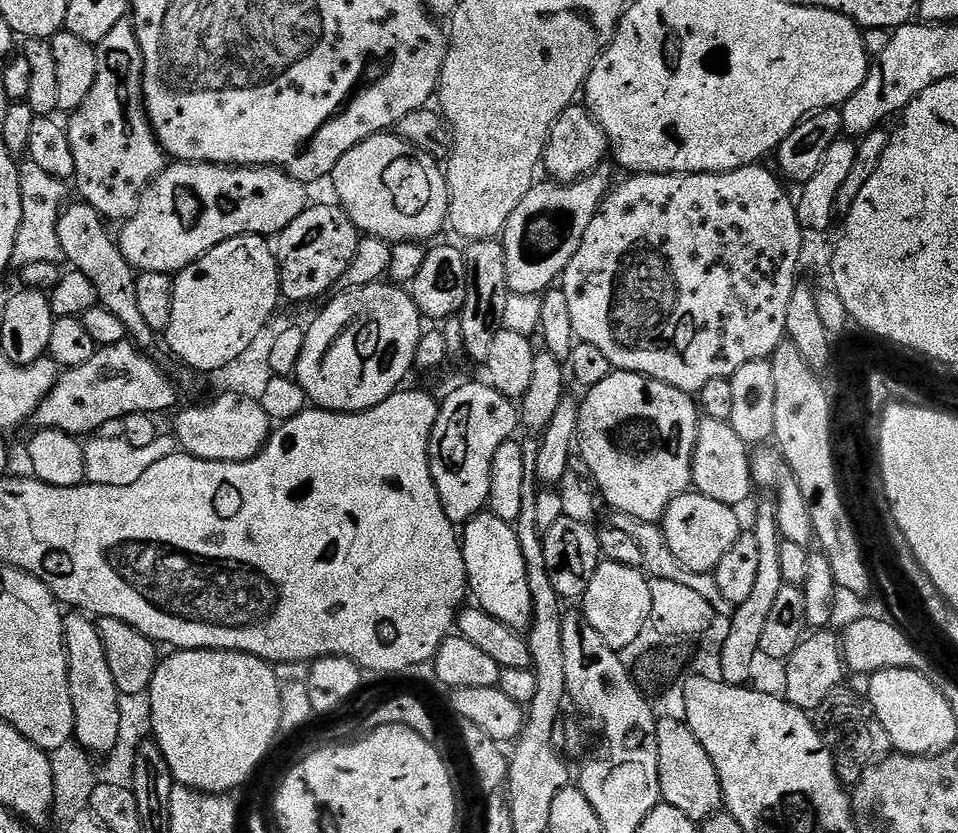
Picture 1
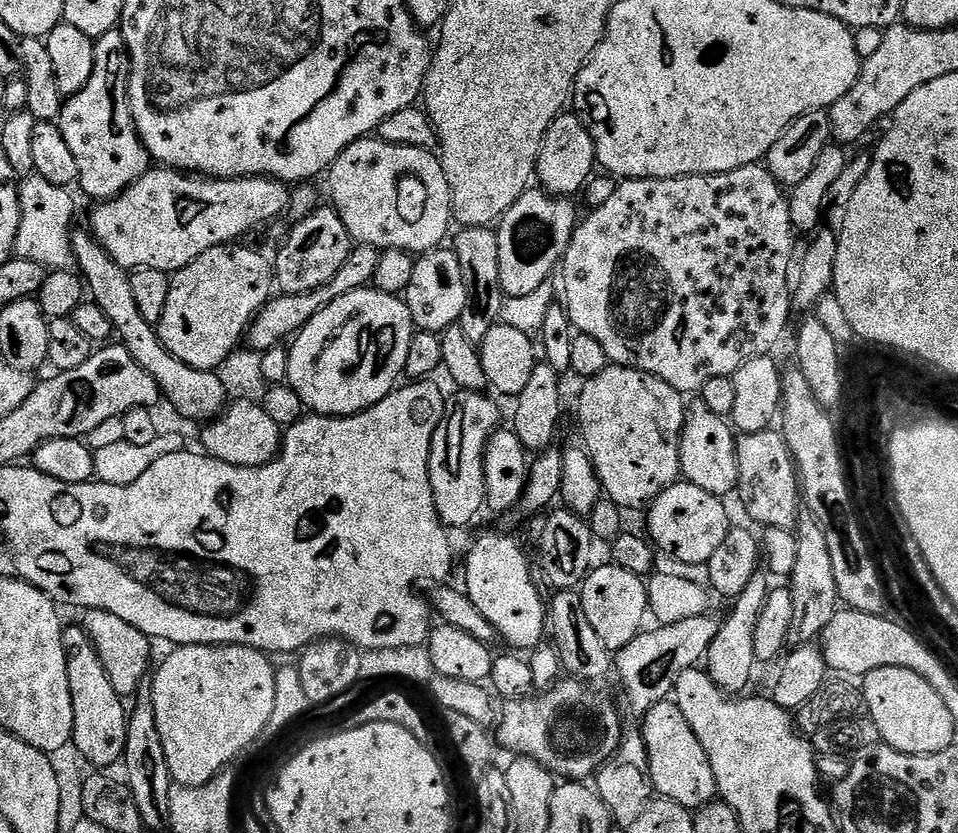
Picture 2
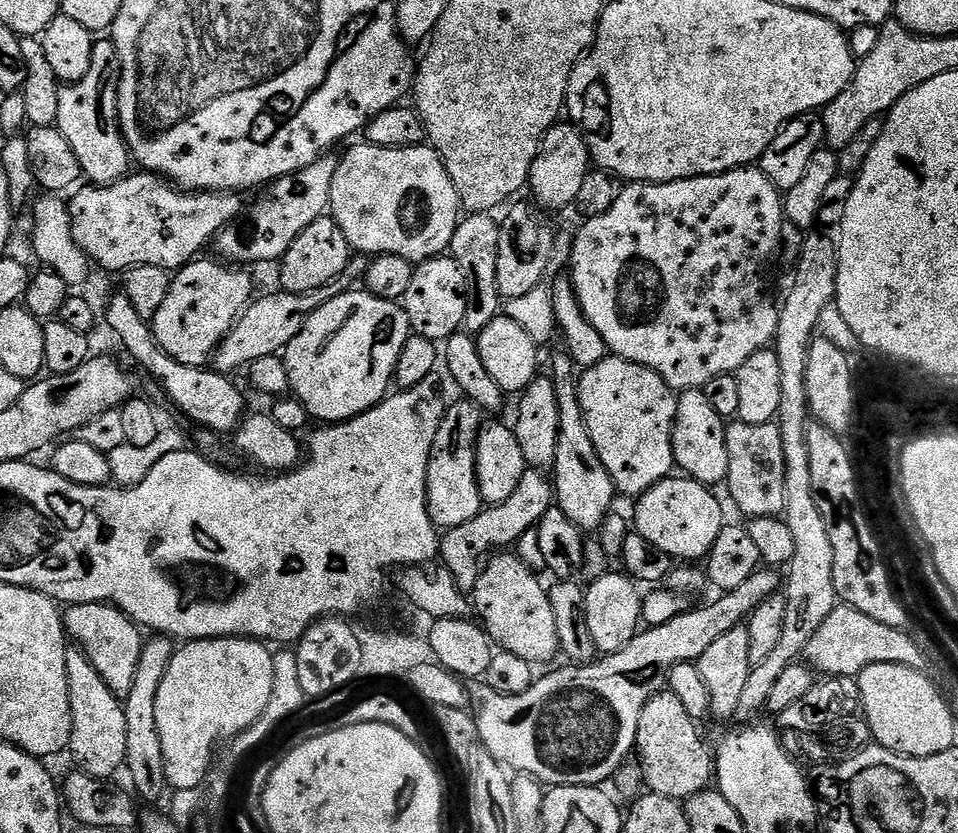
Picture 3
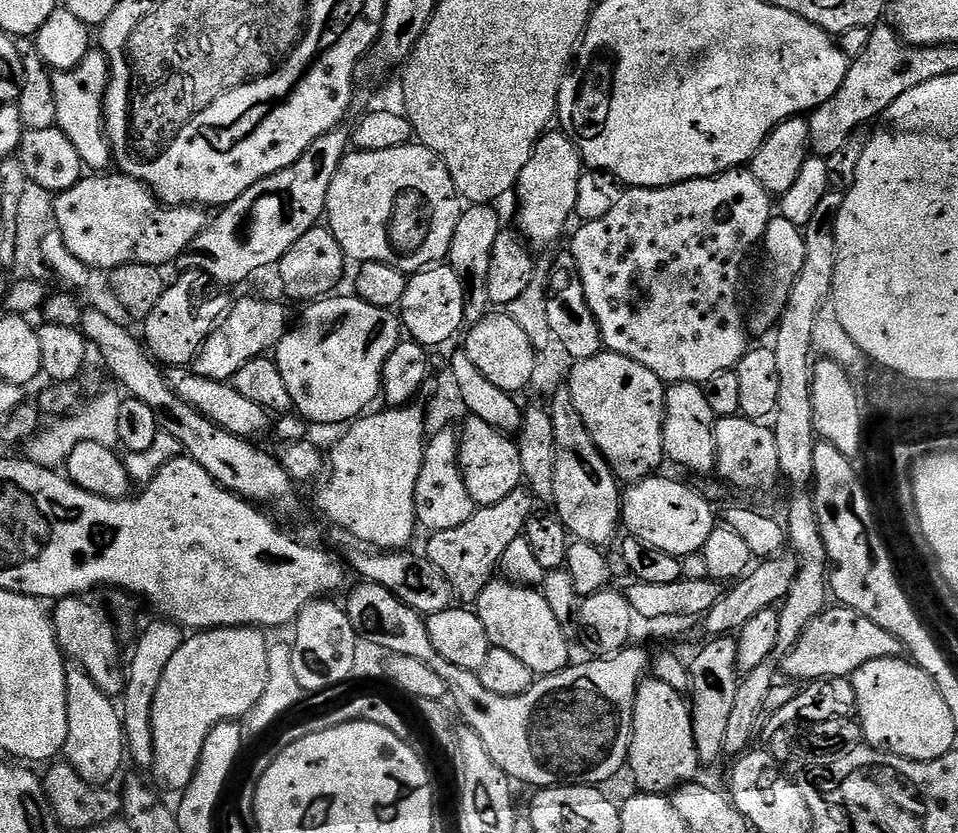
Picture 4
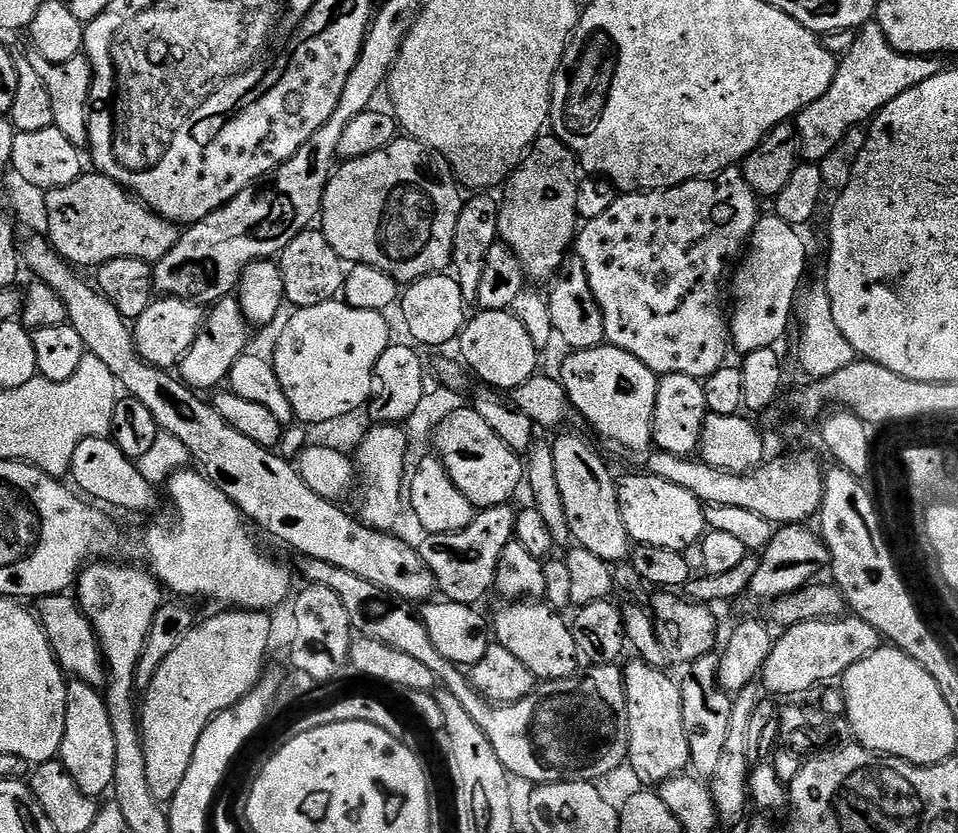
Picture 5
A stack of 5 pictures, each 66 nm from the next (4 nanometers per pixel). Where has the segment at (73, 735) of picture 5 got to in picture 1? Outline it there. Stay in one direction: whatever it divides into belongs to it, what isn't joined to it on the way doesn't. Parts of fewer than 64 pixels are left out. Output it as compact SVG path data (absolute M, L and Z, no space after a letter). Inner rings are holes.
M87 614L65 615L64 649L68 655L70 702L74 702L76 719L75 743L89 754L96 754L96 752L109 754L118 742L121 695L116 689L114 674L110 674L110 662L106 662L106 646L102 646L97 621Z

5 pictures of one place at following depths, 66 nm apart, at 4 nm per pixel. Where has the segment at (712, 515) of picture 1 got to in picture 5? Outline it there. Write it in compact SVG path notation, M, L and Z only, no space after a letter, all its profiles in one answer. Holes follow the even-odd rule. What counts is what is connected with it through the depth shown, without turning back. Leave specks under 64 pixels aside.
M651 474L644 476L620 476L616 493L621 507L622 522L625 523L629 538L636 544L662 546L666 550L685 552L692 544L700 543L706 531L706 508L690 490L666 482Z

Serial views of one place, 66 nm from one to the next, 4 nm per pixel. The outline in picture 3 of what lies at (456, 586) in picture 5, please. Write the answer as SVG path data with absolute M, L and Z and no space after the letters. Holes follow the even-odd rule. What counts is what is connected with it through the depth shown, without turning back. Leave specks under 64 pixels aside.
M525 470L518 490L514 490L514 494L506 498L506 502L485 507L477 516L470 518L470 522L447 529L443 533L438 556L443 567L452 571L461 592L471 593L485 561L497 550L511 549L518 542L518 538L526 534L526 530L535 528L540 523L546 510L553 508L554 484L549 477L547 480L544 476L547 475L540 470Z

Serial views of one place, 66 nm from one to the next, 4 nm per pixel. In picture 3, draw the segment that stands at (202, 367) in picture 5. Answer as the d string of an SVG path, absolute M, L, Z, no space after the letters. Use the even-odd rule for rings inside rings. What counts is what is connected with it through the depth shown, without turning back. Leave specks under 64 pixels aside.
M356 254L351 257L346 270L338 278L334 278L326 286L309 292L285 292L275 290L269 296L257 295L252 303L241 312L236 319L236 325L226 334L223 342L216 347L214 368L217 372L236 374L236 371L247 369L249 364L258 362L258 358L267 356L280 356L288 343L306 326L306 318L318 310L330 298L338 298L338 294L351 292L363 281L368 269L369 257L364 254Z

